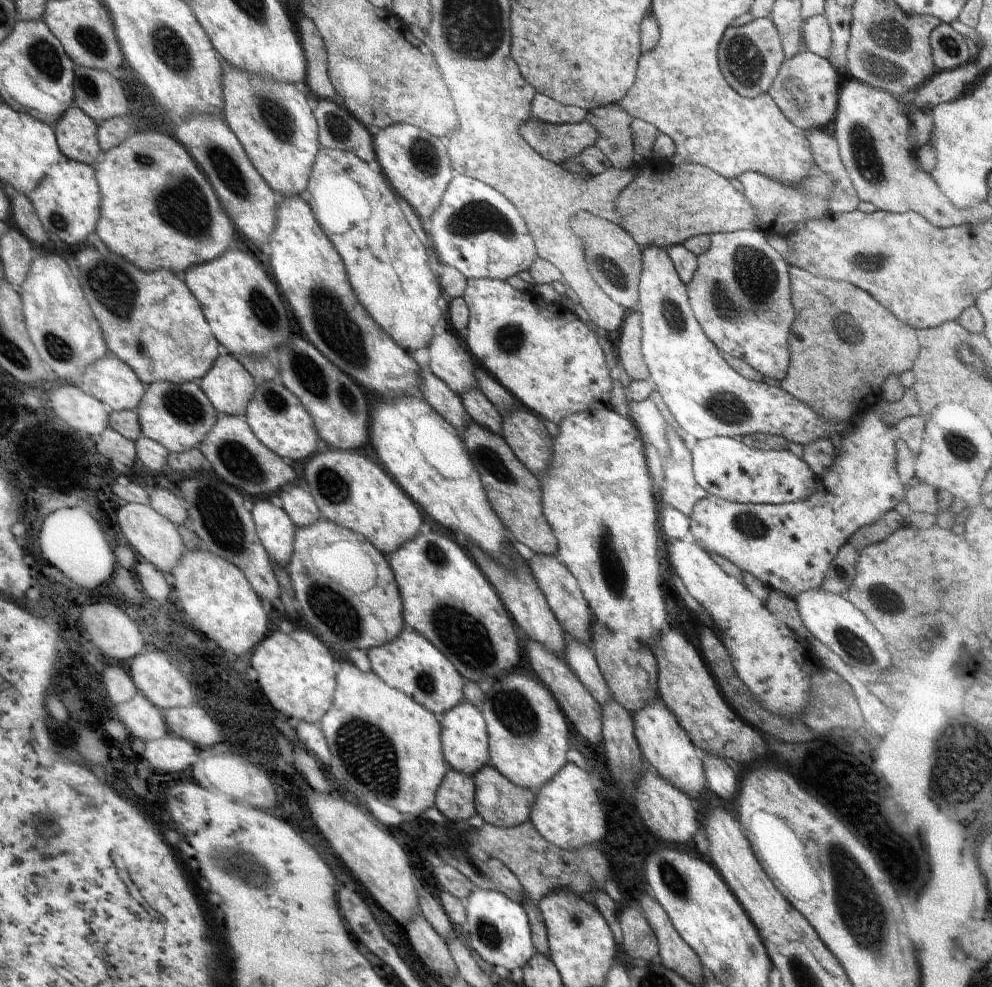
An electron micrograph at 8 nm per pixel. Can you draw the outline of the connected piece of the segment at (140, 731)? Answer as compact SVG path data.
M140 692L130 702L116 706L116 714L128 726L128 732L144 742L166 736L166 721L161 712Z

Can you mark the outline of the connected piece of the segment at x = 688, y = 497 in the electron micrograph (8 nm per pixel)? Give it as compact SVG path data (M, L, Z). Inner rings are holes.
M668 428L666 438L670 444L670 456L664 458L666 462L662 466L666 482L662 488L662 500L689 517L692 516L696 502L708 496L709 492L696 482L692 452L678 436L678 432Z

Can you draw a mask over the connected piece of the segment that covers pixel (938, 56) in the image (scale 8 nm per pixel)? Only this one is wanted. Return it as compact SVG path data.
M942 23L930 33L932 56L938 71L951 71L968 64L970 48L961 34L948 23Z

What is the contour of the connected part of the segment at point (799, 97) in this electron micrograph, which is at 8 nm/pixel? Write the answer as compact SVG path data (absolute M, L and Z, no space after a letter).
M806 49L792 60L783 61L767 93L794 126L804 131L823 129L835 119L842 81L843 77L832 68L828 59Z

